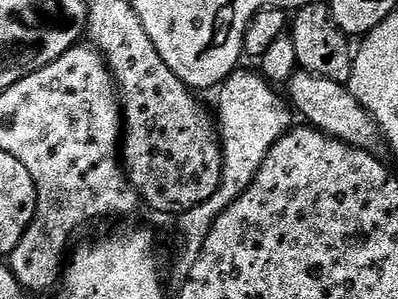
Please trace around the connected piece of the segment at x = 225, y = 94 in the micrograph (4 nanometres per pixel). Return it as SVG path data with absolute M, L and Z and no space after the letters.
M244 70L233 71L217 90L219 93L216 117L223 149L222 181L207 201L202 201L202 205L194 205L194 209L179 216L180 235L184 238L184 244L180 247L180 260L176 263L180 273L187 273L194 265L214 221L218 221L222 212L249 188L273 144L294 123L291 108L283 98L280 100L276 97L275 88L259 74Z

